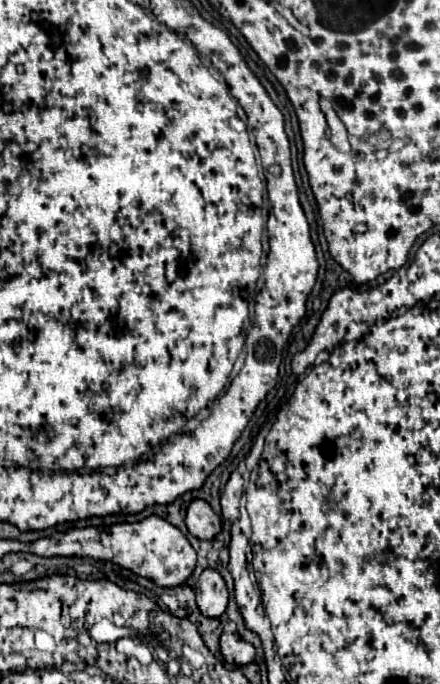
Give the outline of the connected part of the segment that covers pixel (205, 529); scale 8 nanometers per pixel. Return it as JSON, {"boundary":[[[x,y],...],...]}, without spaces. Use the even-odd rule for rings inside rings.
{"boundary":[[[192,500],[186,514],[186,526],[198,540],[212,540],[220,532],[222,520],[206,500]]]}

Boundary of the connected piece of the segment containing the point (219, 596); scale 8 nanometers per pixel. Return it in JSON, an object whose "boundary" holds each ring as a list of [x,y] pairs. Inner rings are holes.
{"boundary":[[[206,568],[200,574],[196,582],[196,602],[198,602],[200,612],[208,618],[218,618],[226,612],[228,588],[226,588],[224,578],[216,570]]]}

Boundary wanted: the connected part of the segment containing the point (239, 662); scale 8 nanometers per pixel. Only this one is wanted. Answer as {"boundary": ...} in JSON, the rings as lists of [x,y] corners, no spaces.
{"boundary":[[[222,634],[220,650],[222,650],[224,660],[234,666],[244,666],[254,660],[254,646],[242,640],[238,634]]]}

